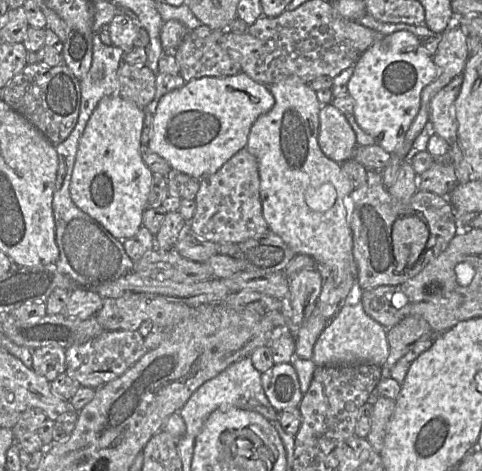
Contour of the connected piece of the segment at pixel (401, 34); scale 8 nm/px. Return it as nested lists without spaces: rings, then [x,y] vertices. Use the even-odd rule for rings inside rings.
[[[401,30],[382,36],[357,60],[348,81],[359,126],[388,153],[394,153],[421,107],[423,89],[436,77],[433,57],[413,33]]]

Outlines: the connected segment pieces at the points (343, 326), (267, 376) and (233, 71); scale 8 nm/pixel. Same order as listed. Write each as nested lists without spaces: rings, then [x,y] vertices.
[[[345,304],[319,335],[313,349],[316,366],[342,365],[367,362],[381,367],[389,355],[387,329],[369,316],[362,305]]]
[[[292,363],[274,364],[270,370],[262,373],[262,386],[271,405],[278,412],[299,407],[303,393]]]
[[[206,25],[189,31],[174,54],[180,76],[186,82],[206,76],[233,76],[241,72],[240,65],[219,44],[225,32],[232,31]]]

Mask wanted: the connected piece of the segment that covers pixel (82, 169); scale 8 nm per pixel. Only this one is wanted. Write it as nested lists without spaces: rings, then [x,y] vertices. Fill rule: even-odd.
[[[119,94],[103,98],[79,139],[69,186],[73,203],[122,241],[142,226],[152,184],[153,173],[141,157],[144,118],[144,108]]]

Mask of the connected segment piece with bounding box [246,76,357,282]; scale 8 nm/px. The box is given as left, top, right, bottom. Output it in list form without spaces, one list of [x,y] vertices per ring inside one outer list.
[[[289,76],[266,85],[275,98],[273,108],[253,123],[247,150],[256,158],[260,180],[260,198],[268,228],[279,235],[296,254],[307,254],[318,263],[324,279],[330,271],[350,271],[356,274],[353,237],[350,226],[350,194],[355,189],[341,164],[328,158],[318,144],[320,102],[308,83]]]

